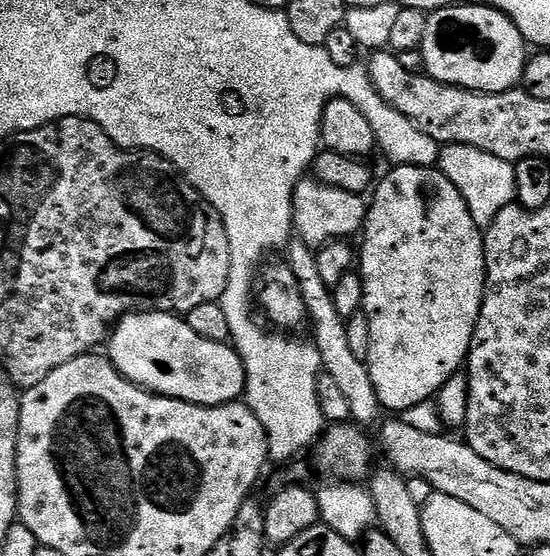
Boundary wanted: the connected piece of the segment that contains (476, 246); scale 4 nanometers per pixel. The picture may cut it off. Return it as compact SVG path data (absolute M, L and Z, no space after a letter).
M397 167L374 187L376 196L368 203L368 218L364 220L362 236L364 244L358 247L358 274L364 282L364 315L370 321L370 353L368 372L374 381L374 393L378 393L381 408L388 413L403 413L420 403L427 403L465 366L468 352L472 350L472 338L478 321L480 307L484 303L484 236L481 227L470 217L466 201L458 189L436 167Z

